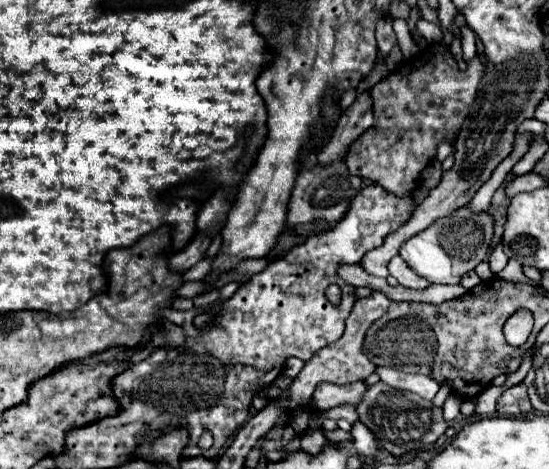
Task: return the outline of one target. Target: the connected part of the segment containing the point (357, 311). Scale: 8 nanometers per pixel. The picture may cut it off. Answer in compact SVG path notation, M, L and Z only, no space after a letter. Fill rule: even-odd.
M373 291L369 297L361 297L355 301L351 315L347 319L347 327L341 339L337 339L333 345L327 345L325 349L319 349L301 369L301 373L293 379L291 383L291 393L289 393L289 411L293 411L297 405L303 405L307 409L311 409L311 397L313 391L317 387L317 383L321 381L329 381L329 383L337 383L337 385L345 385L345 383L353 383L353 381L365 381L373 371L375 365L367 359L367 355L363 353L363 343L365 343L365 335L369 331L369 325L373 325L373 321L377 321L379 317L383 317L389 311L389 305L393 301L383 295L381 291Z

